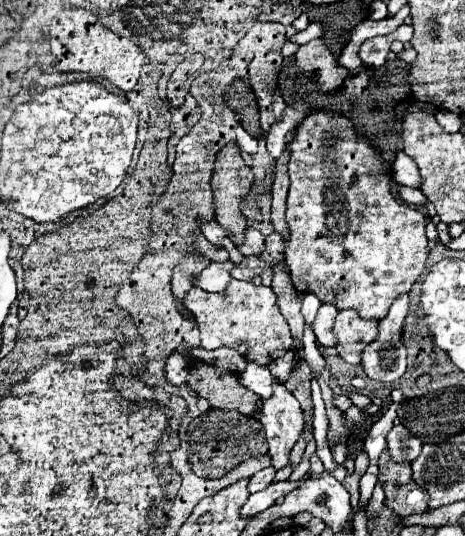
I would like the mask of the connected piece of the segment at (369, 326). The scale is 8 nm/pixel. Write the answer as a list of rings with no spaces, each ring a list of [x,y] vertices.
[[[341,309],[333,323],[333,333],[337,337],[337,353],[343,361],[351,365],[359,365],[363,357],[363,349],[377,339],[379,321],[363,319],[353,309]]]

